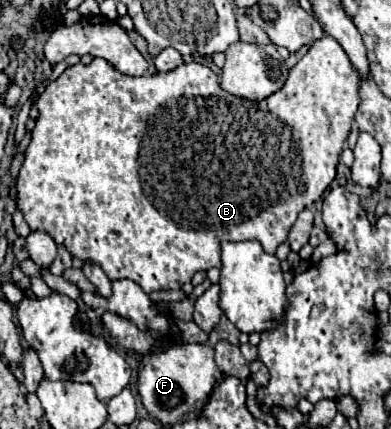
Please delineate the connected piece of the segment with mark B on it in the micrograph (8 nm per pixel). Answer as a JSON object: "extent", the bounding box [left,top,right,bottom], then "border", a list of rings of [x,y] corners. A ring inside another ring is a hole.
{"extent":[17,35,359,293],"border":[[[323,35],[321,39],[317,39],[309,47],[309,51],[303,55],[303,59],[289,71],[285,85],[263,101],[249,101],[223,91],[219,87],[219,77],[207,65],[201,65],[201,63],[183,63],[169,73],[155,73],[155,75],[143,75],[143,77],[121,75],[103,59],[93,59],[89,65],[81,65],[81,63],[71,65],[65,69],[65,73],[57,81],[53,81],[45,89],[45,93],[37,103],[39,119],[35,129],[31,131],[31,143],[25,151],[25,161],[17,175],[17,207],[23,211],[33,231],[43,229],[55,239],[55,243],[63,243],[73,257],[101,265],[111,281],[121,277],[131,279],[137,285],[141,285],[145,293],[151,293],[157,289],[179,289],[183,283],[191,281],[193,273],[201,269],[207,271],[211,267],[221,267],[219,245],[223,239],[227,241],[257,239],[267,253],[275,253],[277,245],[281,245],[287,239],[287,233],[295,223],[297,215],[305,207],[311,207],[315,201],[319,201],[323,191],[335,179],[335,167],[345,147],[345,141],[351,131],[351,123],[359,105],[357,91],[359,91],[359,75],[349,63],[349,57],[345,55],[343,47],[329,35]],[[247,143],[249,143],[249,151],[253,151],[253,157],[247,157]]]}

